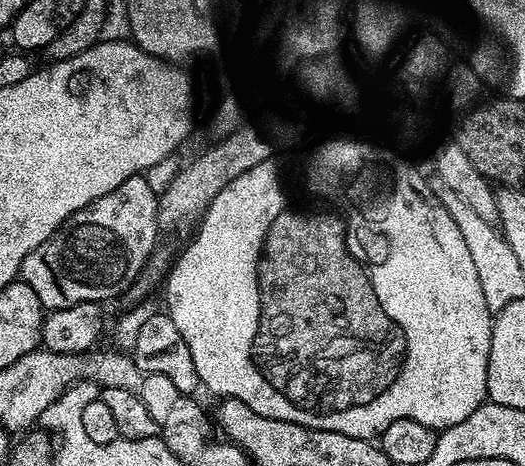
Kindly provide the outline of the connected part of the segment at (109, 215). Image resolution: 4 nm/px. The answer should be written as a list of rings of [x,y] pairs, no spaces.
[[[140,175],[125,179],[121,187],[113,187],[109,195],[101,195],[93,203],[89,203],[81,211],[77,211],[69,219],[65,219],[62,227],[41,247],[29,251],[25,255],[21,270],[21,280],[33,287],[37,299],[41,299],[44,310],[73,307],[77,303],[98,301],[107,303],[110,297],[119,297],[127,288],[134,286],[140,280],[143,268],[148,268],[152,260],[151,252],[155,249],[155,236],[160,236],[159,198],[152,191],[146,176]]]

